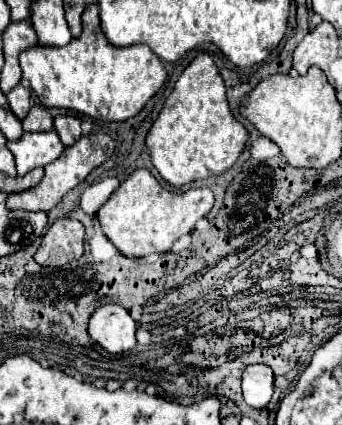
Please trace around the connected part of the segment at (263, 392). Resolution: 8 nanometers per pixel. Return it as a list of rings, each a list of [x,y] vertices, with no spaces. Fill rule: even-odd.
[[[251,364],[243,372],[243,398],[251,408],[265,408],[273,396],[273,370]]]

